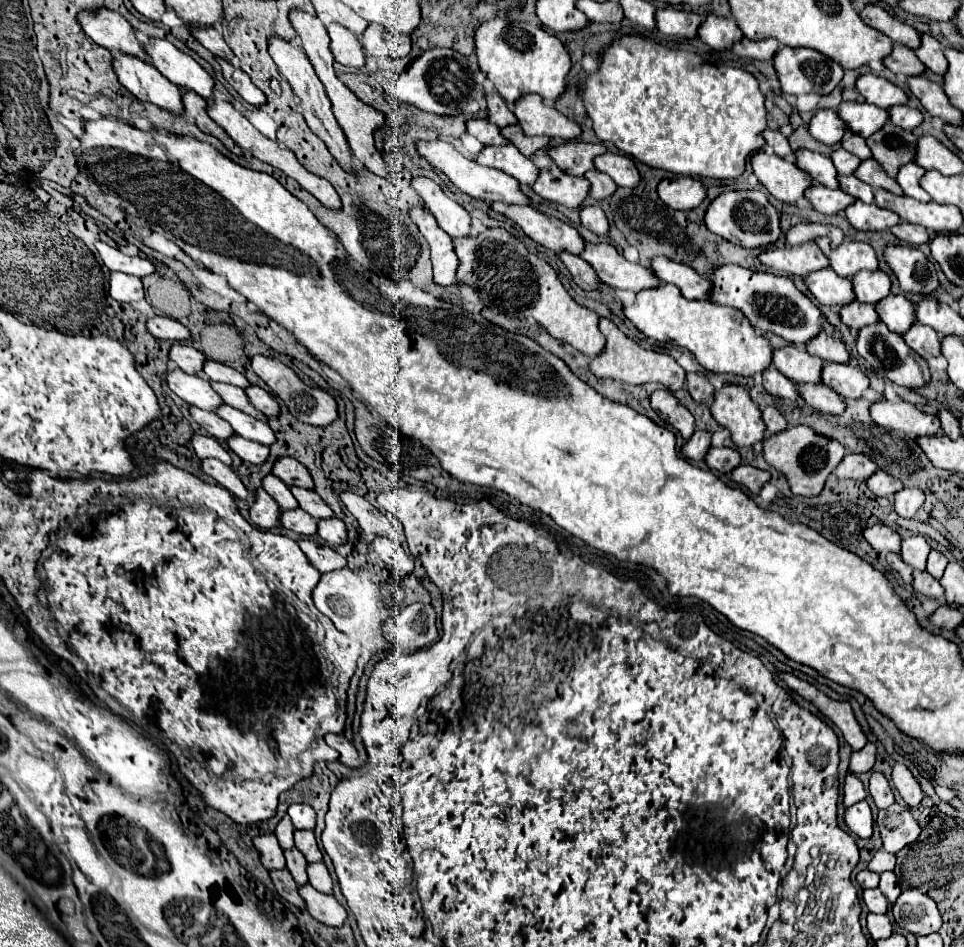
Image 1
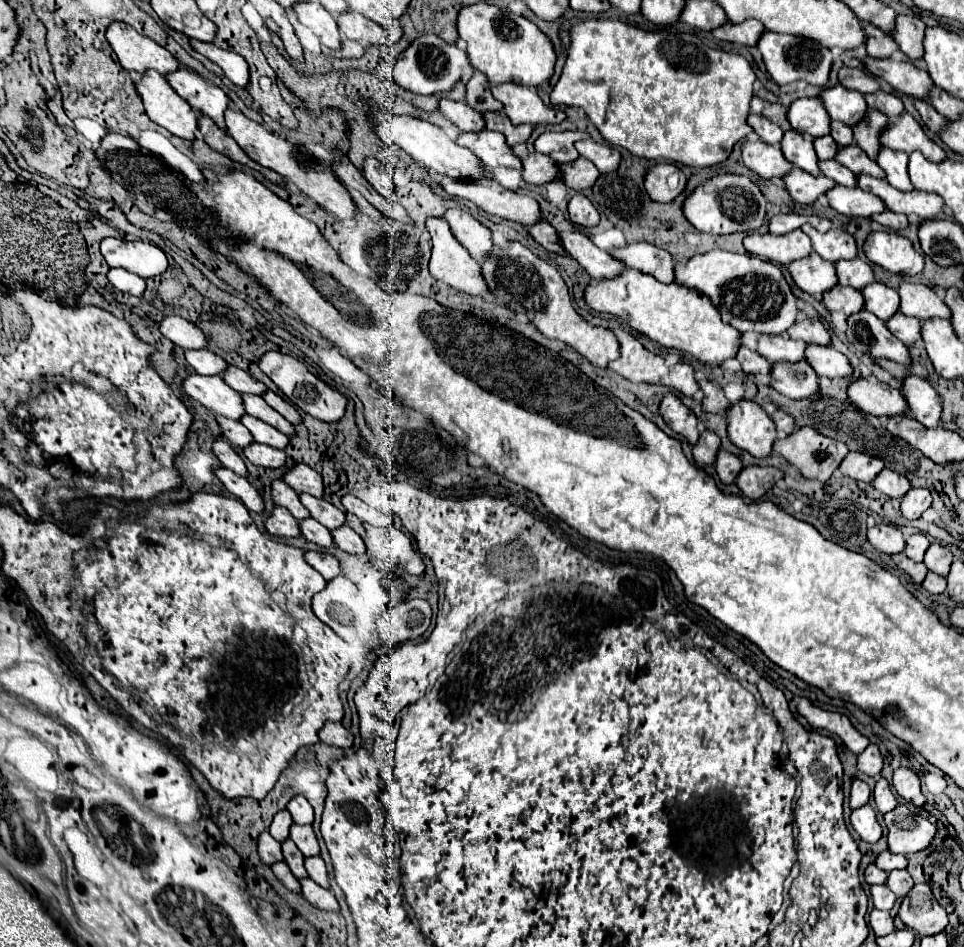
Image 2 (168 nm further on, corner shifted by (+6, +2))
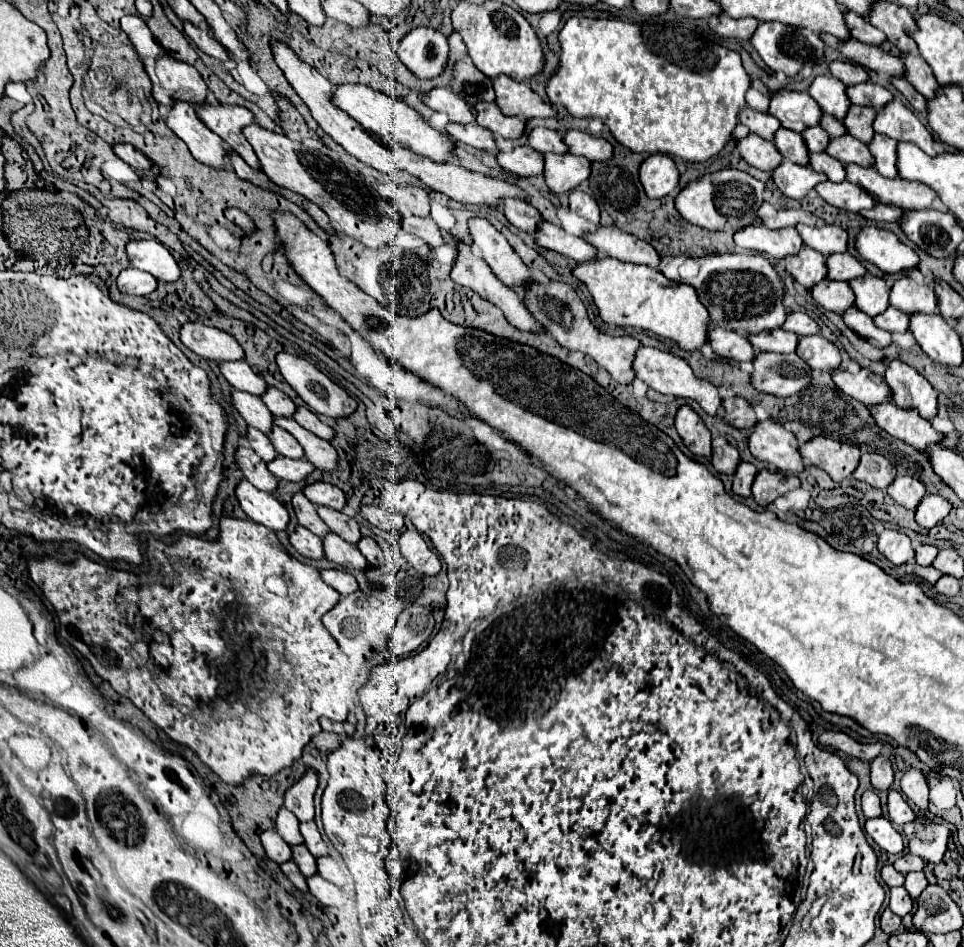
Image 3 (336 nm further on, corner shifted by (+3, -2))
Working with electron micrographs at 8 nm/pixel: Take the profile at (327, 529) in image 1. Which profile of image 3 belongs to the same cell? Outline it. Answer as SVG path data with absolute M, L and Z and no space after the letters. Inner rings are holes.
M363 537L363 539L357 543L357 549L361 551L361 555L367 559L367 563L369 563L371 567L383 565L385 553L381 551L381 547L379 547L371 537Z

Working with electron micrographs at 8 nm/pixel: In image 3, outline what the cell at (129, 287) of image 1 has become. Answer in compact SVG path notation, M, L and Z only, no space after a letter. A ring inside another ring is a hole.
M129 267L119 273L117 287L125 295L149 295L155 291L157 281L153 279L153 275L145 271L137 271L135 267Z

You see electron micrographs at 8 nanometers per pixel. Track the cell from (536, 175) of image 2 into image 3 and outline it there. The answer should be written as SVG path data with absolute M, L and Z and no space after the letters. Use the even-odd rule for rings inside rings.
M529 145L515 147L513 151L507 153L499 151L497 161L505 171L517 177L535 177L543 173L543 155Z

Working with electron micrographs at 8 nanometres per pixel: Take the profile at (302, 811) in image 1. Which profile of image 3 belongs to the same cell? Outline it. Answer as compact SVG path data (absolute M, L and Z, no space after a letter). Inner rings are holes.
M309 771L303 775L301 781L297 781L285 793L285 809L289 809L301 823L313 821L315 817L315 809L313 809L315 789L317 789L317 775L315 771Z

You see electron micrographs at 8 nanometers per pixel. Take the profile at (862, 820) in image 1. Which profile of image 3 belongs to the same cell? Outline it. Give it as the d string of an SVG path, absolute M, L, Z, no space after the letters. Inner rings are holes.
M875 817L865 821L867 835L887 853L899 853L903 849L903 837L895 831L895 827L885 817Z

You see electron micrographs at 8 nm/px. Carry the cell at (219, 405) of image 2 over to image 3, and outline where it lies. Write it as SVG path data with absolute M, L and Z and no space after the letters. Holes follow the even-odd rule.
M233 391L231 393L231 405L237 409L237 413L245 419L245 423L249 427L255 427L259 431L269 431L269 427L273 427L271 421L271 411L261 403L261 399L257 395L249 395L245 391Z

